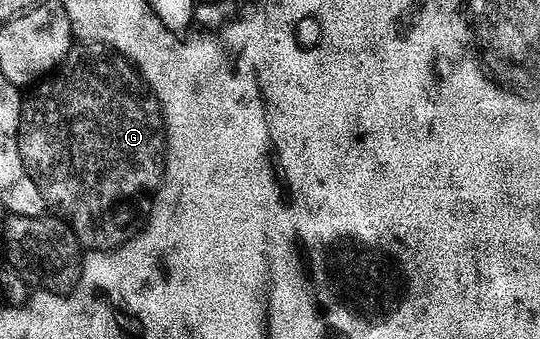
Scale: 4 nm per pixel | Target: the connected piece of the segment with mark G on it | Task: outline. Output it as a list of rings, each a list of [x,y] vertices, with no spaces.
[[[83,42],[72,45],[71,51],[63,59],[61,65],[50,76],[44,77],[23,100],[23,111],[19,117],[19,151],[23,162],[31,174],[31,179],[37,184],[39,194],[44,203],[51,206],[56,215],[62,218],[71,231],[79,237],[80,247],[91,252],[106,252],[122,246],[131,237],[136,229],[135,221],[139,213],[144,213],[149,199],[158,191],[165,182],[165,127],[163,124],[163,110],[155,95],[151,93],[150,86],[143,81],[138,70],[111,46],[103,42]]]

